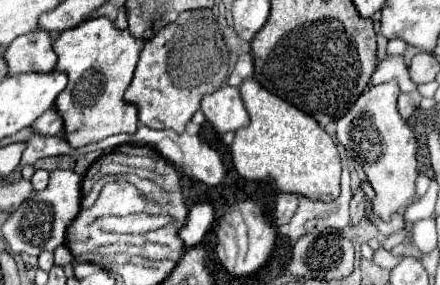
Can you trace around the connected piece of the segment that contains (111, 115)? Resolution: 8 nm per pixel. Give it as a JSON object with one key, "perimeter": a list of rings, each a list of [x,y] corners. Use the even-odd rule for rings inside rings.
{"perimeter":[[[96,17],[78,27],[62,31],[54,41],[58,55],[56,71],[66,71],[70,83],[54,103],[64,119],[64,137],[72,147],[98,143],[116,133],[134,133],[138,129],[138,107],[122,99],[128,89],[140,51],[146,39],[130,35],[128,29],[118,29],[108,17]]]}

